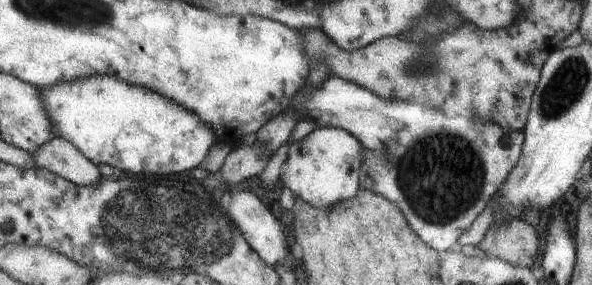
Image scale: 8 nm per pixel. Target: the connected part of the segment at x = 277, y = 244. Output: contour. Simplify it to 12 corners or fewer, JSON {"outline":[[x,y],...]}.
{"outline":[[231,192],[227,214],[249,246],[275,268],[285,234],[251,192]]}

